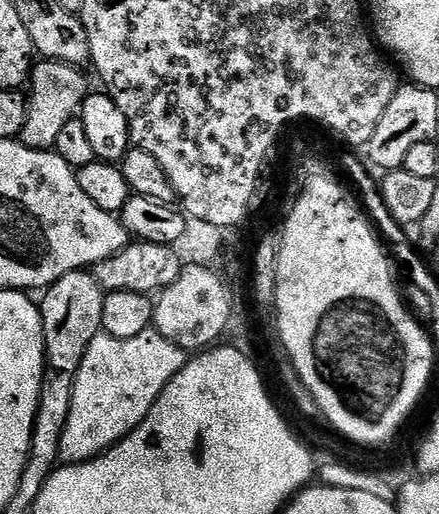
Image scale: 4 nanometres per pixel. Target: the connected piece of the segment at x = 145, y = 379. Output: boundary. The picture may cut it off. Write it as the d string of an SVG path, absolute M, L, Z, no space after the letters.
M153 328L130 339L98 334L96 340L88 344L84 364L80 364L80 372L76 376L68 424L64 424L64 436L60 436L59 463L90 462L130 435L144 416L148 416L152 404L156 404L160 392L172 380L172 376L176 376L187 361L187 351L179 348L175 342L169 342Z

